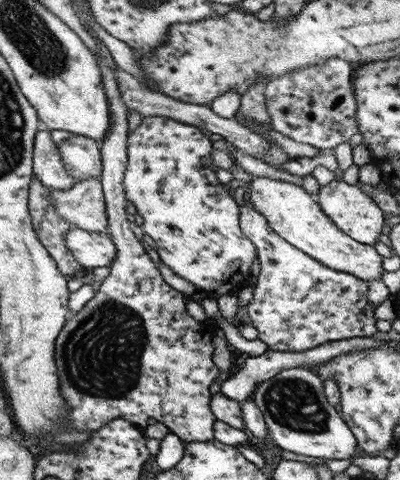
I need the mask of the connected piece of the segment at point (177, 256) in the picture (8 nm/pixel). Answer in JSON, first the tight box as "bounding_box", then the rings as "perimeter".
{"bounding_box":[123,116,256,297],"perimeter":[[[142,116],[139,125],[131,133],[126,135],[127,167],[123,175],[123,192],[125,192],[124,196],[126,201],[133,204],[133,207],[137,210],[136,213],[143,220],[140,225],[142,233],[149,235],[156,243],[155,250],[160,261],[175,273],[175,275],[180,276],[185,282],[191,284],[193,288],[201,290],[208,296],[215,297],[221,294],[236,293],[236,291],[239,291],[246,284],[251,263],[256,258],[256,249],[240,230],[239,221],[237,221],[237,218],[239,218],[238,206],[235,204],[233,198],[227,194],[228,191],[217,181],[217,177],[215,176],[217,169],[213,166],[211,157],[209,157],[209,152],[212,149],[211,140],[212,137],[198,127],[161,116]]]}

